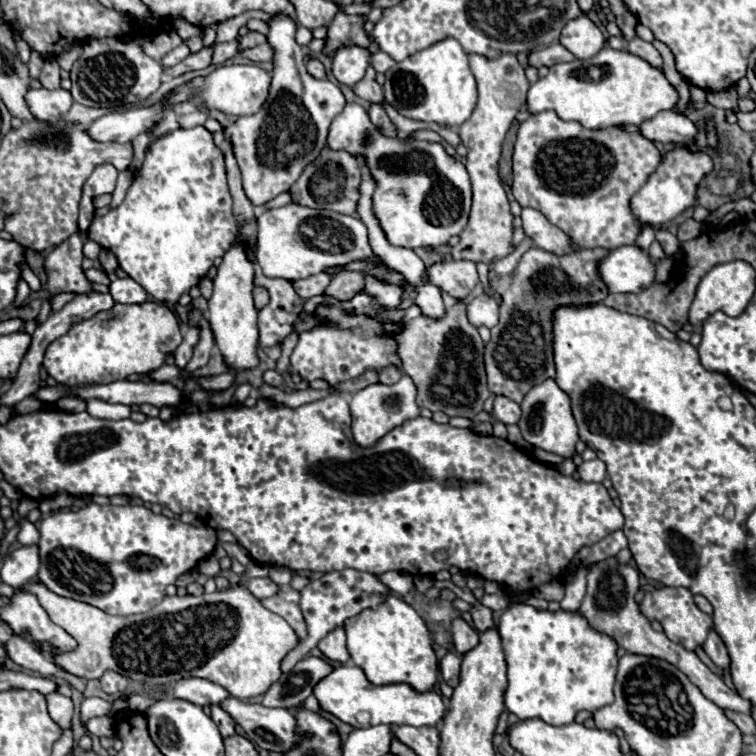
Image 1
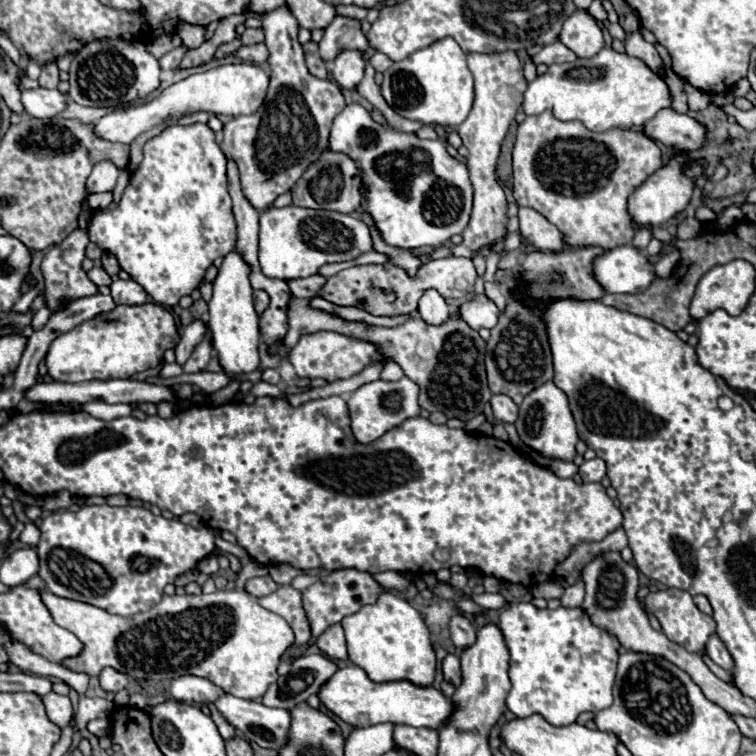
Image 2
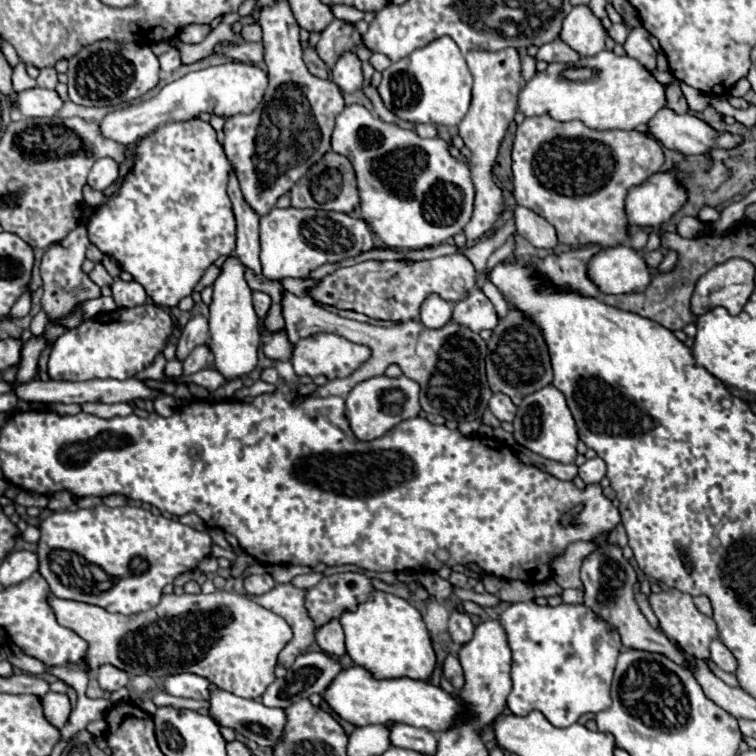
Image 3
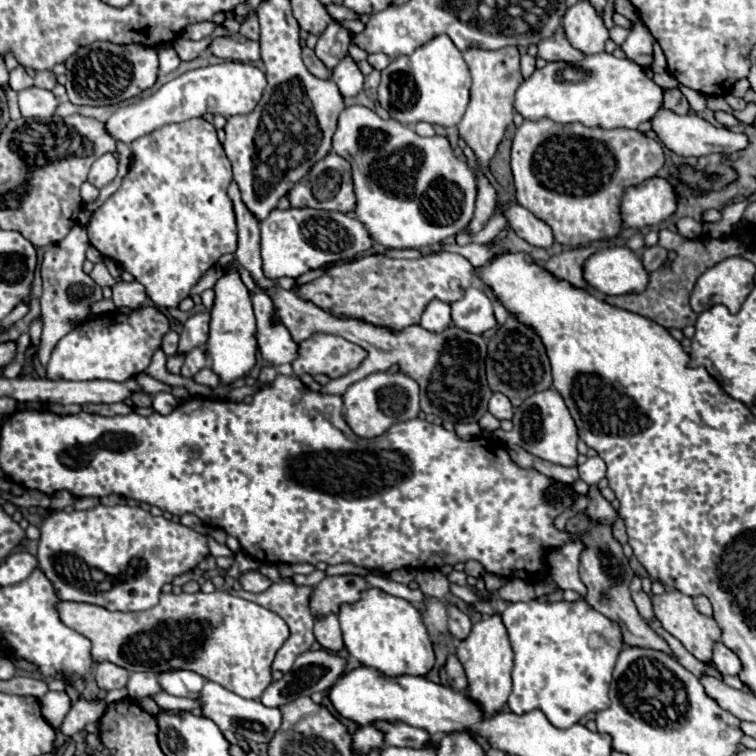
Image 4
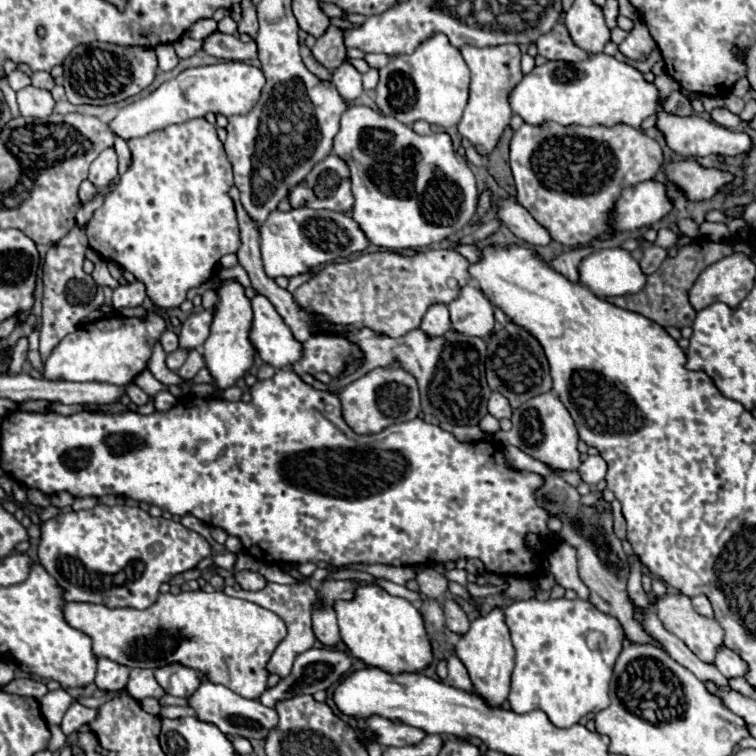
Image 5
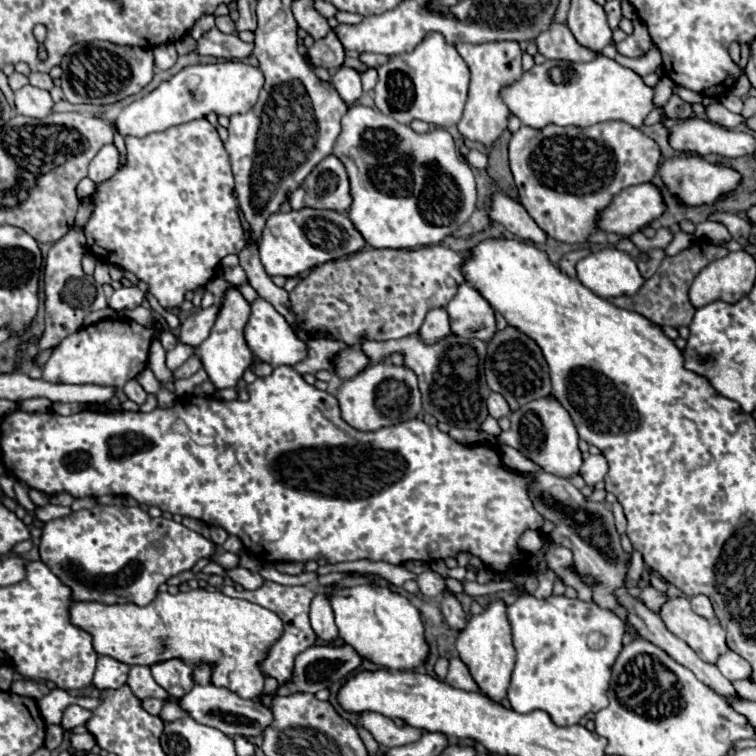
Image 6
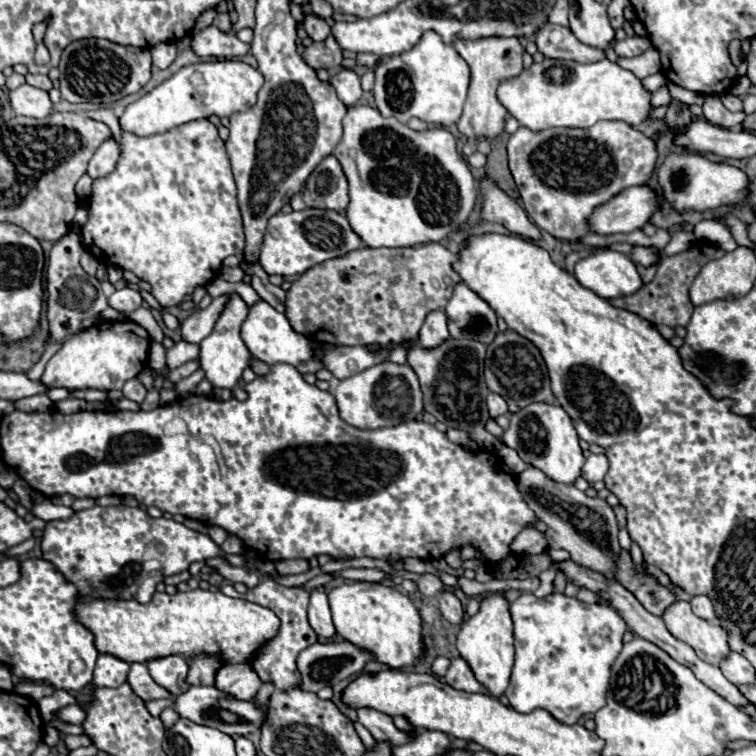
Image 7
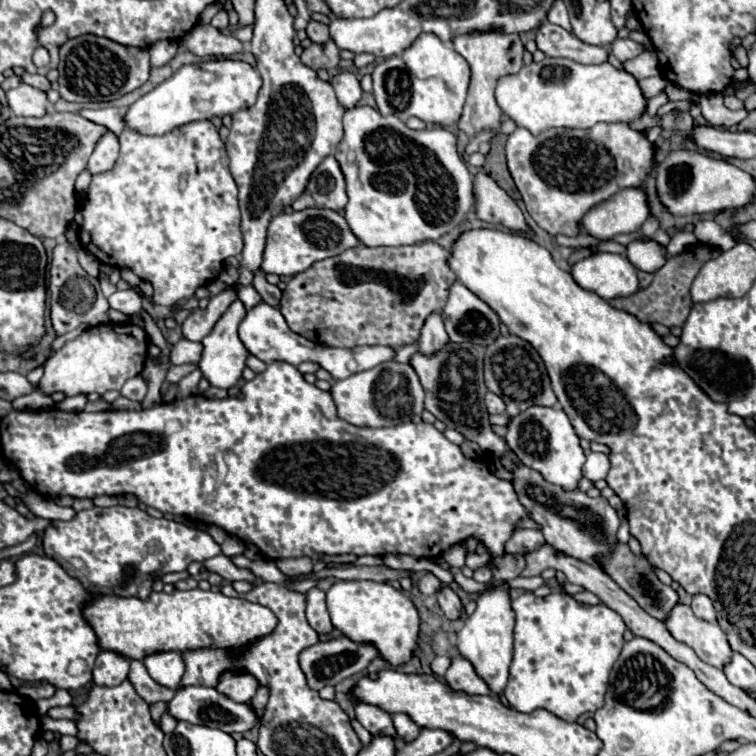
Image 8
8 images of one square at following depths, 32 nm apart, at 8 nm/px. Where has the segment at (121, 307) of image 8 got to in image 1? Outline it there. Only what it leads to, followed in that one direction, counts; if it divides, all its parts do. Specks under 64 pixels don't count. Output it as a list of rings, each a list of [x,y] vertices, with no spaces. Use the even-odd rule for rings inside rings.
[[[132,278],[112,280],[110,294],[112,294],[114,302],[122,302],[122,304],[142,304],[148,300],[148,292]]]

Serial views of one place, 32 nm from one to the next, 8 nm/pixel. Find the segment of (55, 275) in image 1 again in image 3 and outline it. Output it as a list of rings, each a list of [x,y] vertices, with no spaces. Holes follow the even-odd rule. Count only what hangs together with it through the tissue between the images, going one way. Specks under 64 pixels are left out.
[[[78,224],[62,242],[52,244],[40,264],[40,274],[42,274],[42,282],[44,282],[44,294],[42,294],[42,310],[48,316],[46,328],[44,328],[44,340],[46,340],[46,348],[40,354],[38,367],[40,371],[47,371],[48,356],[50,356],[50,348],[52,344],[68,330],[66,326],[60,324],[60,320],[64,316],[72,316],[80,310],[80,306],[92,298],[100,296],[100,288],[88,278],[88,274],[82,272],[82,262],[84,262],[84,254],[88,248],[90,240],[86,234],[86,226]]]

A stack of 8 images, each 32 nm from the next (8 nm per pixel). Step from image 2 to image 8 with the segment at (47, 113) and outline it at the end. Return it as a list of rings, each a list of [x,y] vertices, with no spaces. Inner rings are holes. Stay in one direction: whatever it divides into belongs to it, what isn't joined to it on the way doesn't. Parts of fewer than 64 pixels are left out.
[[[20,84],[6,92],[8,106],[16,116],[44,116],[46,114],[46,94],[28,84]]]

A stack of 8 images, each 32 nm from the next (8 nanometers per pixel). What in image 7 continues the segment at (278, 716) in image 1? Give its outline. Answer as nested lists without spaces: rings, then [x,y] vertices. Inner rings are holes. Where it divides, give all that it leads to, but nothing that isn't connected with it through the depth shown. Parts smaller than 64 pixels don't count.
[[[190,686],[186,692],[182,692],[174,698],[172,708],[180,718],[192,720],[194,724],[204,724],[204,726],[216,728],[228,736],[236,736],[236,734],[246,736],[254,730],[260,730],[260,726],[266,720],[266,712],[256,708],[254,702],[236,700],[236,698],[228,696],[226,692],[220,692],[216,686]]]

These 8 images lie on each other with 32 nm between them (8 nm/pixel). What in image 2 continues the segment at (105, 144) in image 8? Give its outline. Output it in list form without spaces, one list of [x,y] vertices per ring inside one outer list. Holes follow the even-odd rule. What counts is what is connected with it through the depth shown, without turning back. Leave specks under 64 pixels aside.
[[[102,160],[94,164],[94,170],[86,182],[86,190],[88,192],[112,192],[116,186],[118,174],[120,170],[116,168],[116,164],[112,164],[110,160]]]

